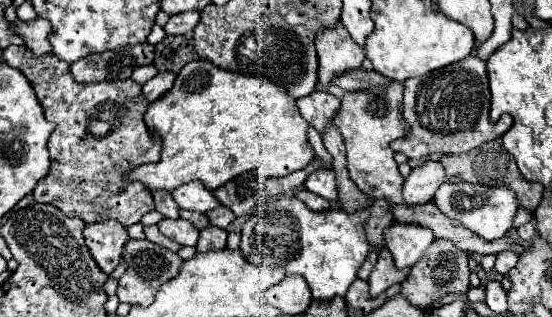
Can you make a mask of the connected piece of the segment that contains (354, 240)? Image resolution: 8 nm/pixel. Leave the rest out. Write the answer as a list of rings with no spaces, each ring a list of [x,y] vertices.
[[[283,196],[245,222],[239,248],[249,262],[257,256],[265,266],[285,266],[287,274],[301,274],[315,300],[331,300],[337,294],[345,296],[361,262],[369,254],[369,242],[363,228],[367,218],[367,208],[353,214],[339,208],[313,212],[295,196]]]

